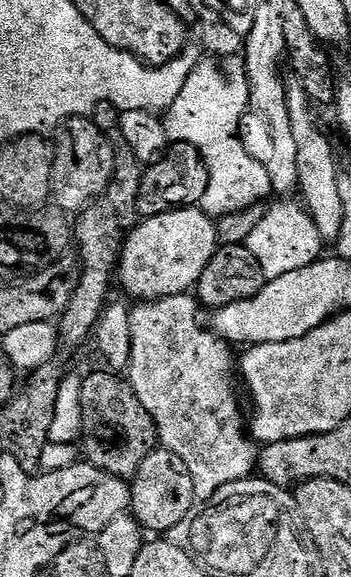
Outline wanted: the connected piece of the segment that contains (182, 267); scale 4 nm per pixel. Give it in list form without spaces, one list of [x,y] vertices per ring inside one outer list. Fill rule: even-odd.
[[[196,206],[178,207],[164,211],[161,215],[142,218],[133,230],[125,237],[119,252],[119,262],[115,267],[115,275],[121,279],[121,287],[133,298],[133,301],[148,301],[169,298],[172,295],[184,295],[192,292],[197,286],[207,261],[217,251],[217,224],[204,211]]]

